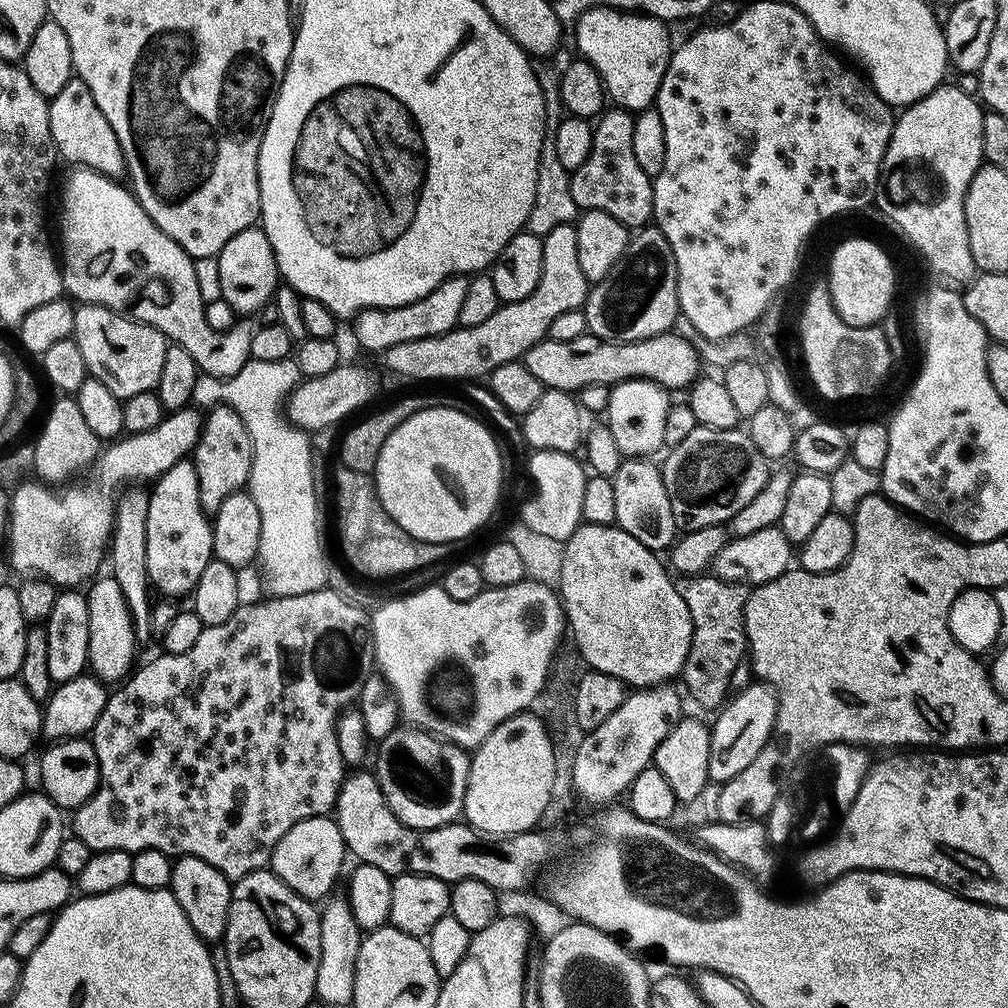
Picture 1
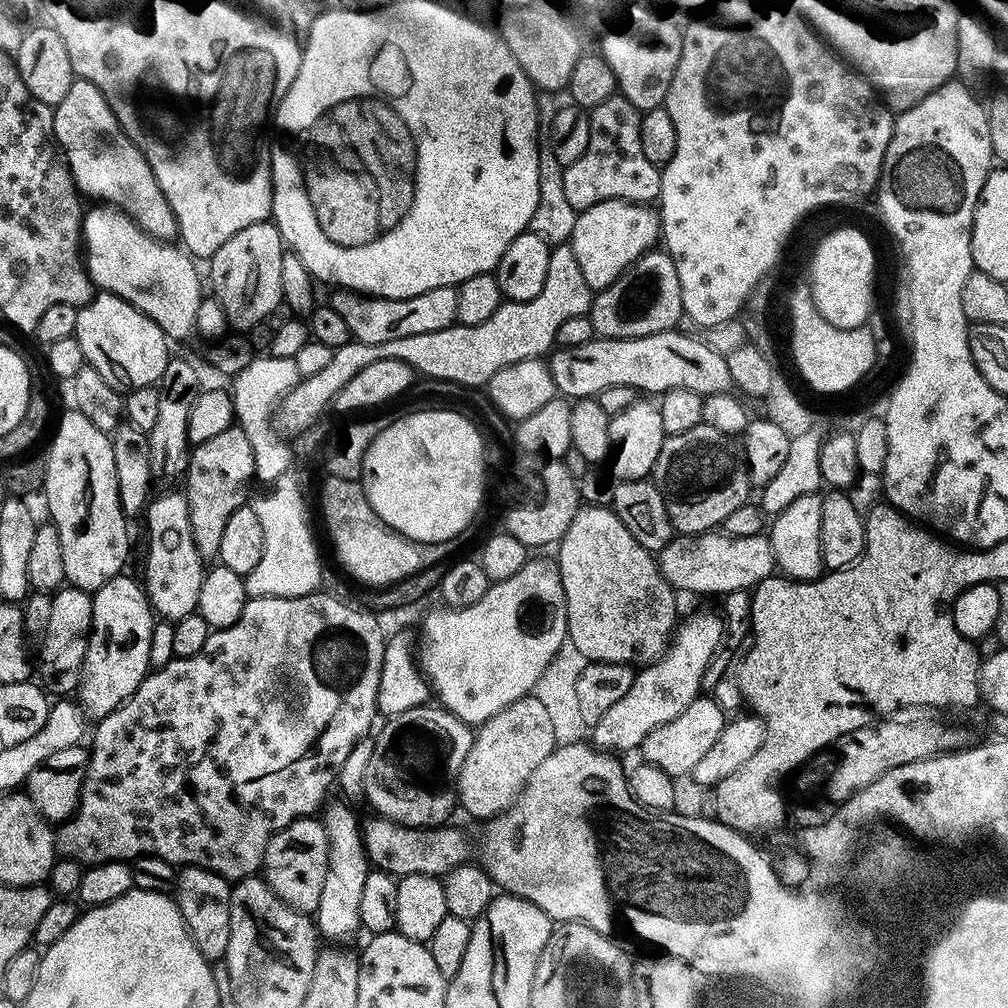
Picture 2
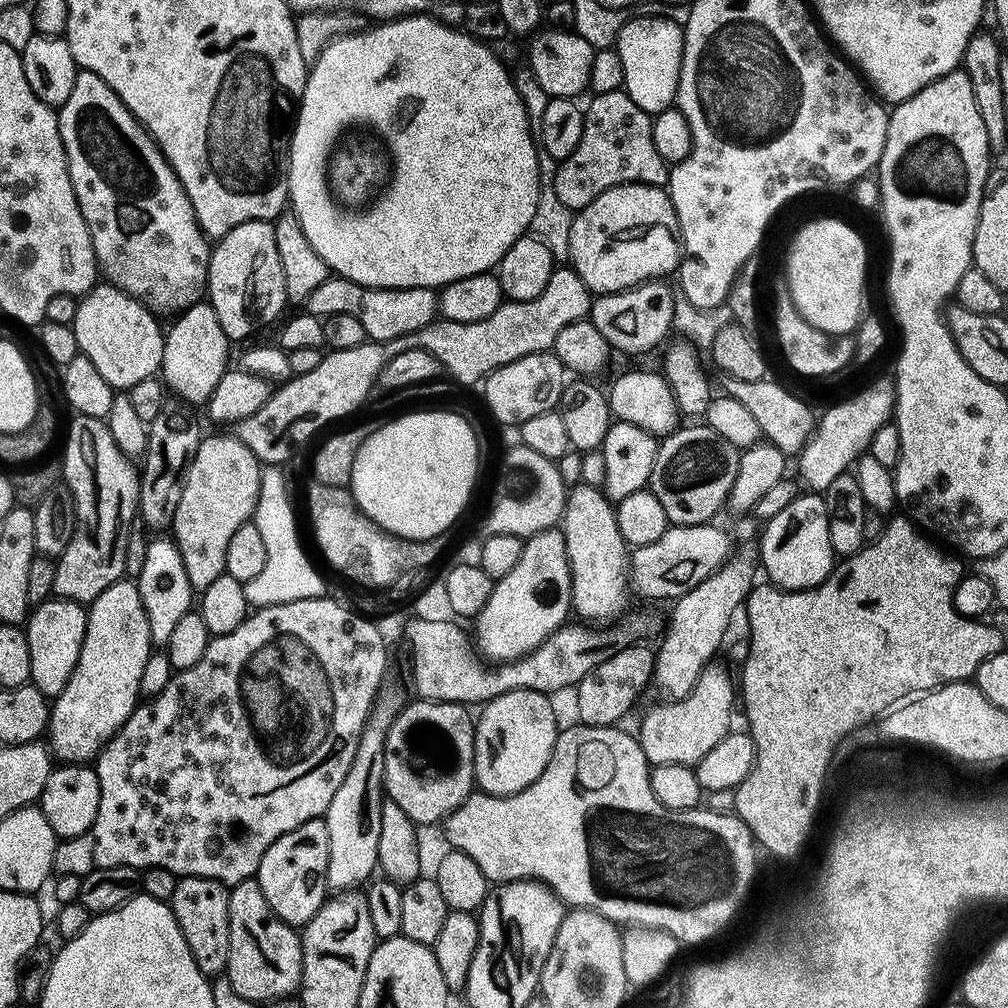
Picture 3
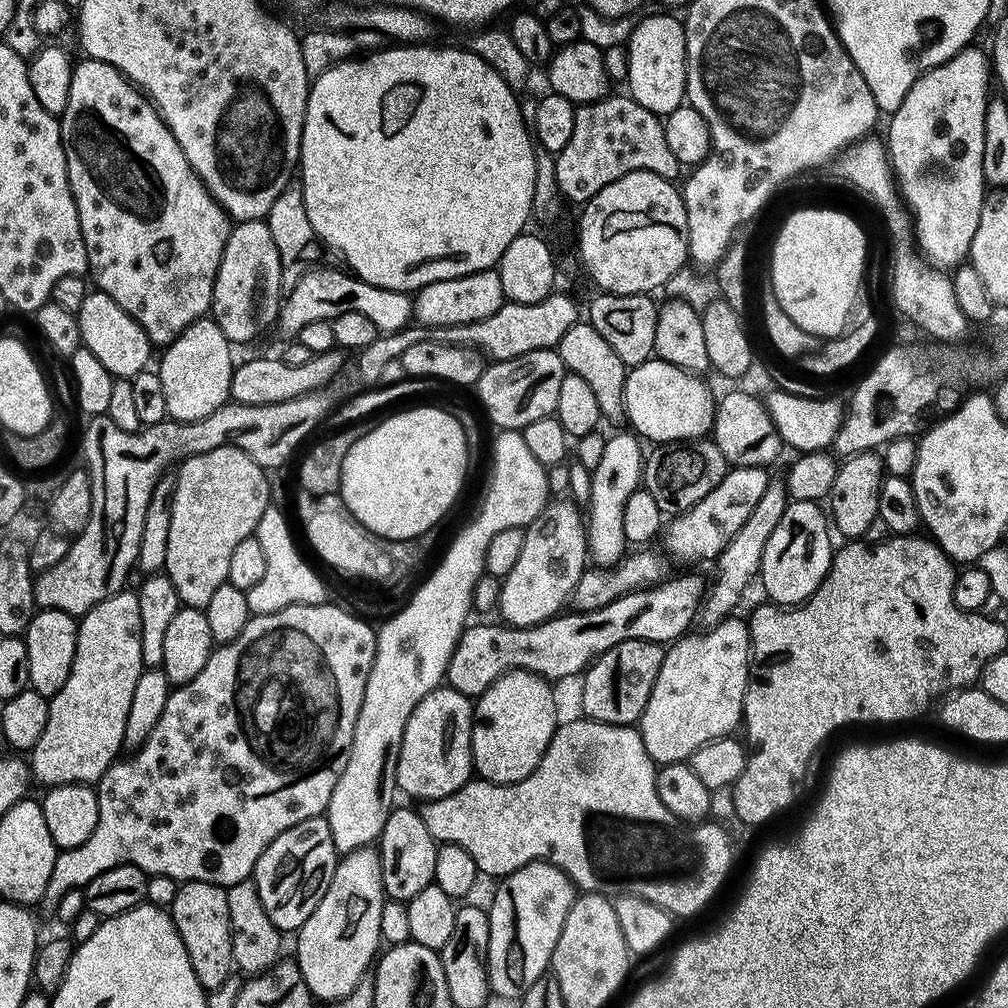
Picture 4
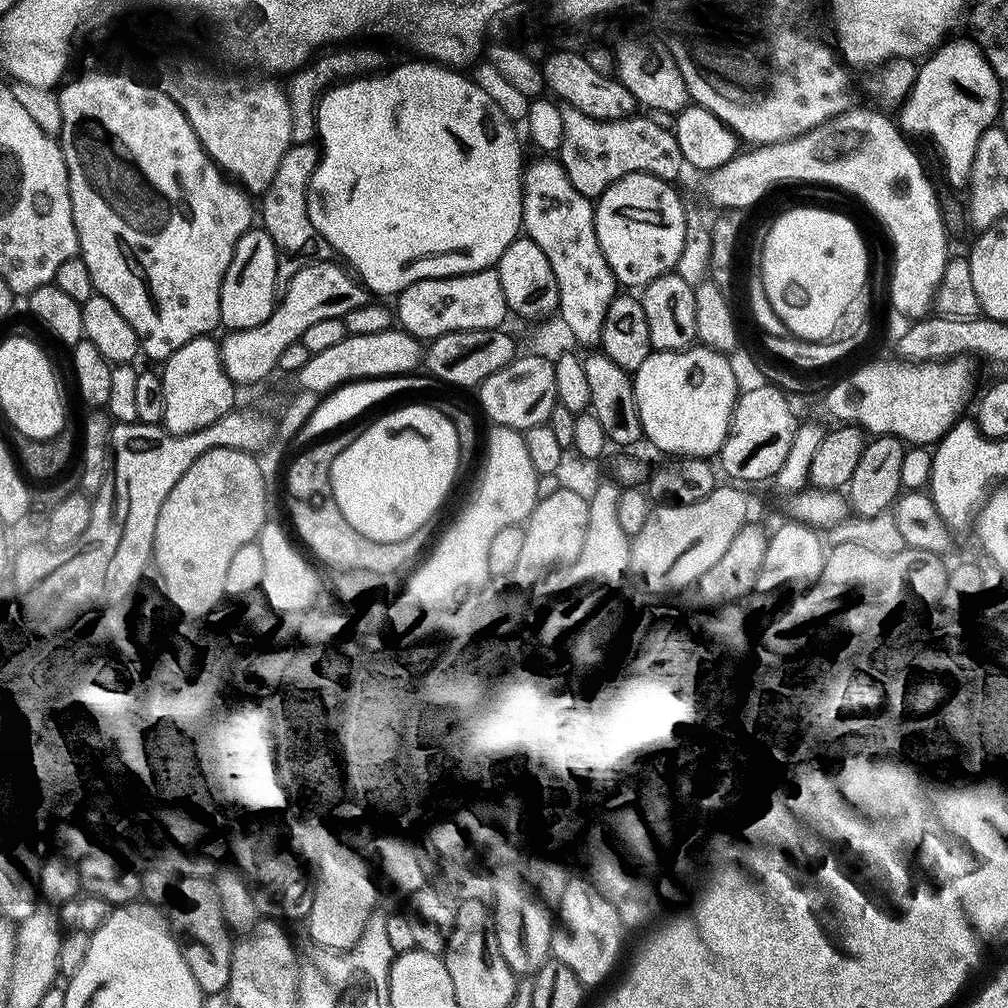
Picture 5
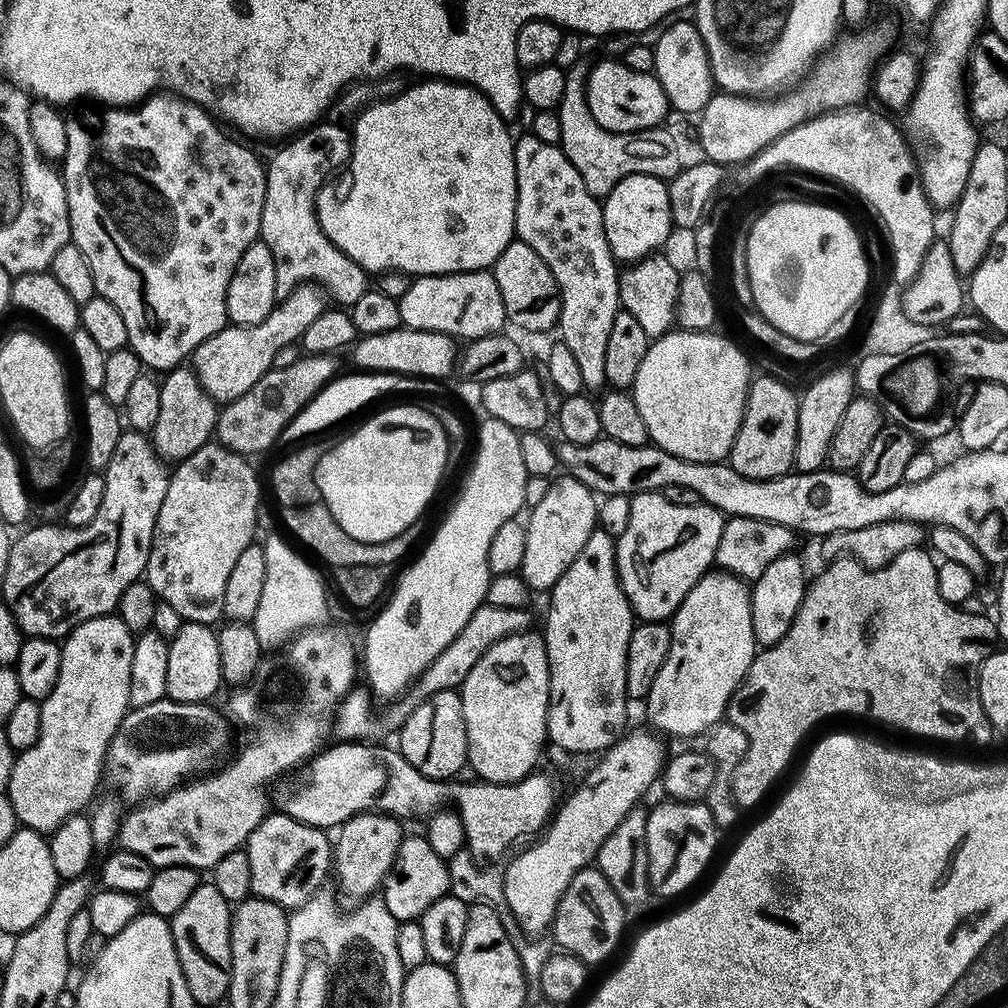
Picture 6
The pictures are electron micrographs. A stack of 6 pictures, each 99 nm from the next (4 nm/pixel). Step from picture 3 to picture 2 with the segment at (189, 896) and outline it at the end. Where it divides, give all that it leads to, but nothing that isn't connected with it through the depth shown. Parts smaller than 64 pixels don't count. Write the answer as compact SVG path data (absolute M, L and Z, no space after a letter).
M184 866L176 874L176 891L174 899L180 917L188 928L194 946L210 962L223 961L226 950L230 946L230 894L232 884L217 872L205 868Z

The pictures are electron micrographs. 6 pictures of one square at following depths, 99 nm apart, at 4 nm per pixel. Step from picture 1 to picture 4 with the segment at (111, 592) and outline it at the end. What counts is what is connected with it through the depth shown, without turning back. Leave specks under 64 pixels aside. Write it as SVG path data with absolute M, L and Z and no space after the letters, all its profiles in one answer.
M121 590L113 596L107 596L98 606L94 606L78 620L78 638L74 666L66 686L58 694L50 697L46 730L42 738L30 749L30 776L43 786L57 784L95 785L106 774L111 764L115 764L124 748L126 734L126 714L130 714L130 698L134 694L134 685L145 666L142 662L142 638L140 627L140 607L135 591Z

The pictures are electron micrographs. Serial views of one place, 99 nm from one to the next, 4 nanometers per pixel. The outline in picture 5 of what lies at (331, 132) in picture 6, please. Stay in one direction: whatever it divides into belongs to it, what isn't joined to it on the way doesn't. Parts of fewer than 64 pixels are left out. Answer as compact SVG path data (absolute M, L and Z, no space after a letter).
M315 143L295 144L286 150L282 162L278 166L278 174L274 174L274 182L262 194L264 205L259 205L258 216L262 219L262 227L274 238L276 255L278 256L277 281L287 282L304 264L314 260L329 259L330 249L320 231L312 225L308 213L308 193L312 186L312 175L320 165L320 150Z

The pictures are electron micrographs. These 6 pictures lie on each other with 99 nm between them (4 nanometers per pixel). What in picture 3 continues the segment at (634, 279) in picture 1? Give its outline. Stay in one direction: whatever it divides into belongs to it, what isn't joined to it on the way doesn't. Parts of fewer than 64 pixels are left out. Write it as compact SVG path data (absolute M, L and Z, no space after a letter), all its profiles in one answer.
M663 279L648 280L621 292L605 292L593 299L590 319L598 330L602 330L602 338L606 338L609 349L648 352L651 348L659 349L669 339L668 332L673 331L675 298L673 289L664 284L667 283Z

